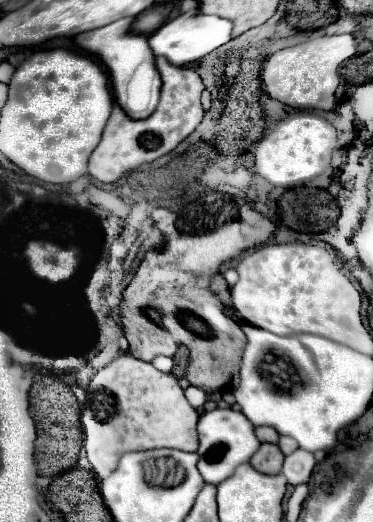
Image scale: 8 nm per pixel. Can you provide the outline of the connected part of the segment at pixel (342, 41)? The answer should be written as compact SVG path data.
M351 34L321 36L271 54L261 66L261 80L267 94L299 110L333 110L335 90L339 86L339 66L357 54L357 42Z

